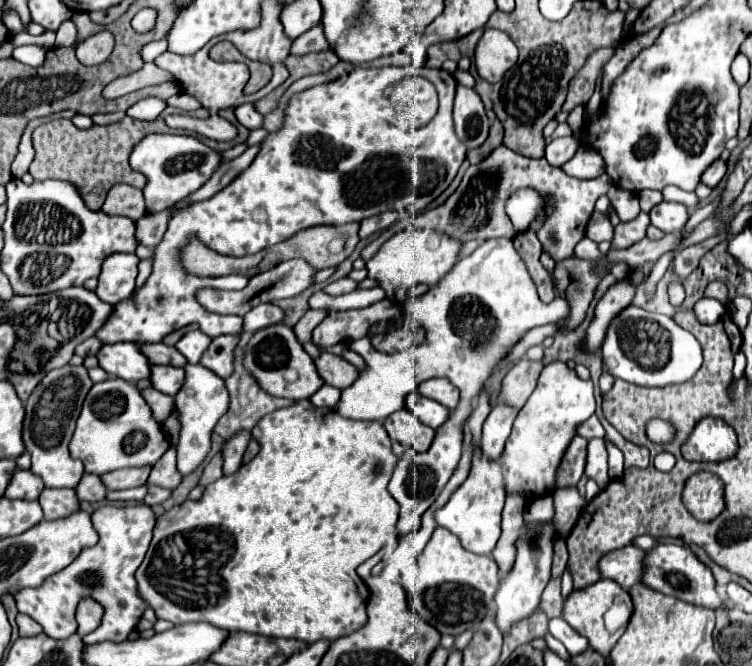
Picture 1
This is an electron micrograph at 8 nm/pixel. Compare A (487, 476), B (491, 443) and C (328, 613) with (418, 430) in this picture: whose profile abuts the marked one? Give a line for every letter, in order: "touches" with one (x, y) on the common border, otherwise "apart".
A: apart
B: apart
C: touches (387, 432)

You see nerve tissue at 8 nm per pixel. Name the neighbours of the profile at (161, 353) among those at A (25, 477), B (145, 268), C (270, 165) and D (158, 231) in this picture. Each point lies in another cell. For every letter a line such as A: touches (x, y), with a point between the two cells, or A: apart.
A: apart
B: apart
C: touches (150, 343)
D: apart

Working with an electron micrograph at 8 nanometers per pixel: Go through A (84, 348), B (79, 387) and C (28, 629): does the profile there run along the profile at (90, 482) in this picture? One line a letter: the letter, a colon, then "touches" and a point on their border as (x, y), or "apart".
A: apart
B: touches (79, 481)
C: apart

